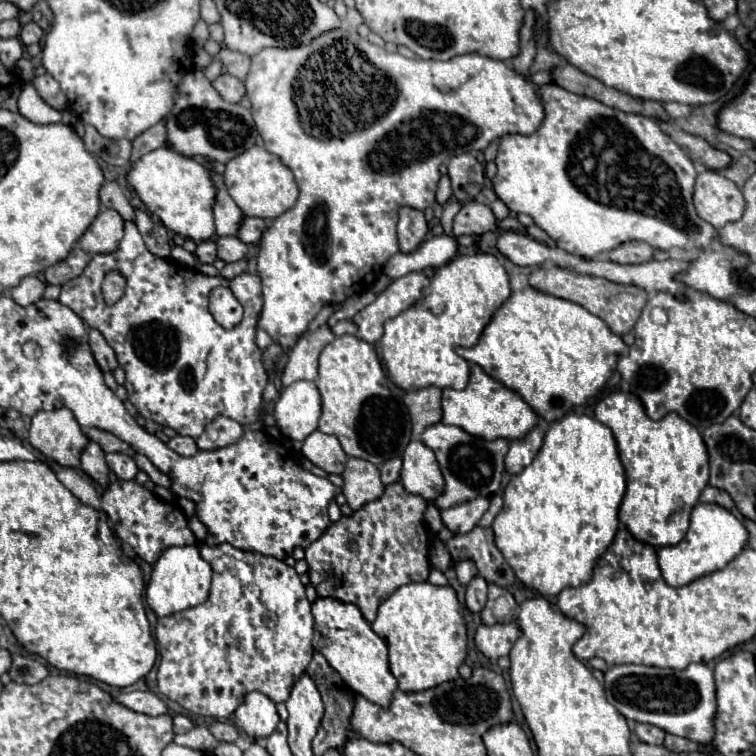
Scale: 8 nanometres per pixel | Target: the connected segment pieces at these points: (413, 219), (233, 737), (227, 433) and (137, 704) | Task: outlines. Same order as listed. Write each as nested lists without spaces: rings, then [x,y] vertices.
[[[402,206],[400,208],[400,218],[398,218],[398,242],[402,252],[412,252],[416,250],[426,234],[428,234],[428,224],[424,220],[424,212],[416,208]]]
[[[214,722],[210,726],[210,732],[220,742],[236,742],[238,740],[238,730],[232,724],[228,724],[228,722]]]
[[[218,416],[212,424],[206,426],[206,430],[202,432],[200,438],[196,438],[196,444],[200,450],[214,450],[214,448],[224,448],[232,442],[238,442],[242,438],[244,430],[238,422],[226,418],[226,416]]]
[[[120,692],[116,696],[116,702],[120,702],[122,706],[134,712],[148,714],[148,716],[160,716],[168,712],[166,704],[152,692]]]

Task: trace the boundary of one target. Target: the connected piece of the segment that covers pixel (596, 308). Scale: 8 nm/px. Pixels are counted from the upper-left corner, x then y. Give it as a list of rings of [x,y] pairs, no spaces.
[[[558,266],[536,268],[530,274],[530,286],[536,288],[538,292],[552,294],[556,298],[564,298],[564,300],[570,300],[570,302],[584,306],[590,314],[602,318],[608,324],[608,328],[618,336],[628,334],[634,328],[634,324],[640,318],[640,314],[646,306],[646,300],[648,300],[646,292],[638,286],[620,286],[620,284],[614,284],[614,282],[604,280],[604,278],[580,276],[572,270],[564,270],[564,268],[558,268]]]

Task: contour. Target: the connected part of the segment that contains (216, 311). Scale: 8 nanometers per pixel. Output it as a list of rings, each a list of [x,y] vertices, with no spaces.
[[[218,286],[210,294],[210,314],[225,329],[238,325],[243,318],[243,308],[229,287]]]

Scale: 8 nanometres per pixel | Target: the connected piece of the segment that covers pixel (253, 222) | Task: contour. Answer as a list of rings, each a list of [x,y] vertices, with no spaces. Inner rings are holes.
[[[244,216],[240,222],[240,230],[238,230],[238,238],[246,244],[256,244],[262,236],[262,232],[266,230],[266,220],[262,218],[250,218]]]

